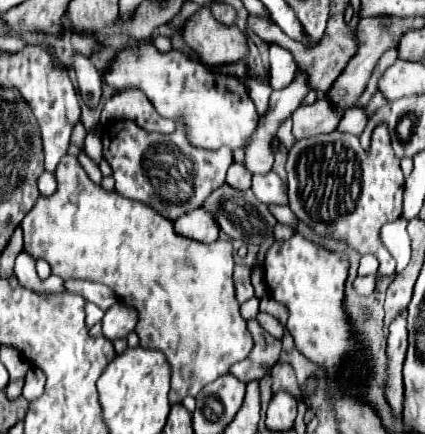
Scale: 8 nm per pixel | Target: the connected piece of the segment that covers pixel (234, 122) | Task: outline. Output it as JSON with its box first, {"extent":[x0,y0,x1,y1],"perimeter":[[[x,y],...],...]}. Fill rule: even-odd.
{"extent":[102,38,260,148],"perimeter":[[[152,38],[118,50],[108,70],[104,72],[102,82],[116,92],[140,90],[142,94],[146,94],[162,118],[184,124],[186,138],[196,148],[244,148],[246,140],[258,126],[260,116],[242,80],[218,72],[214,74],[212,70],[206,70],[202,62],[188,58],[180,50],[158,52]],[[176,88],[180,90],[180,94],[172,94]]]}

